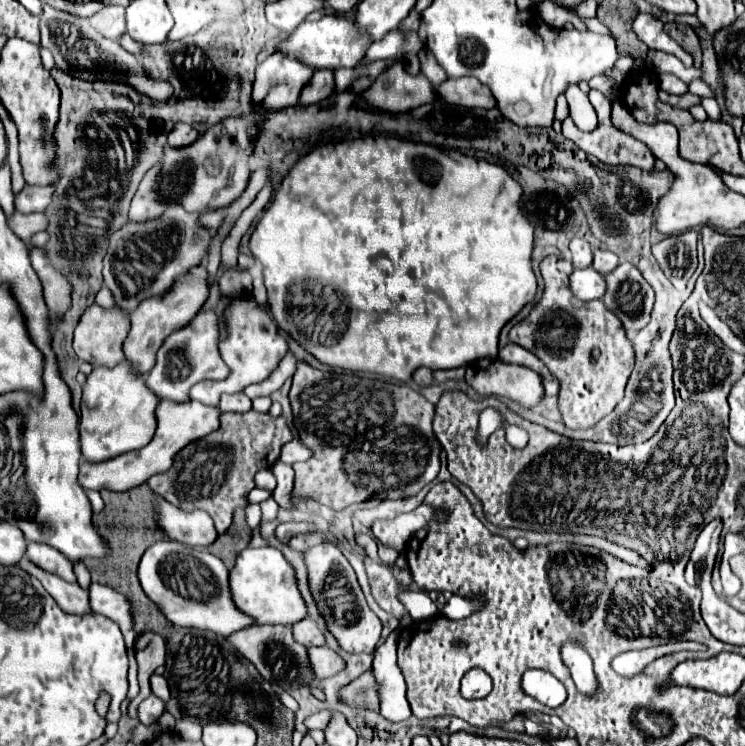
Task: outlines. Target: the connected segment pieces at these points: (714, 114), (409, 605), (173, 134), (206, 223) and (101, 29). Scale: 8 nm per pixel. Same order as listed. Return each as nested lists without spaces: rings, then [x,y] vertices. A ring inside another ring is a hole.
[[[701,98],[701,103],[709,118],[719,120],[722,116],[722,109],[714,99]]]
[[[405,590],[403,592],[403,604],[405,604],[405,608],[413,620],[431,620],[433,616],[439,614],[435,602],[427,596],[427,592]]]
[[[177,122],[173,126],[173,130],[169,132],[167,136],[167,142],[173,146],[173,148],[181,148],[181,146],[187,146],[191,142],[195,142],[199,136],[199,130],[195,130],[193,126],[189,124],[183,124],[183,122]]]
[[[219,210],[219,212],[205,212],[203,216],[199,216],[199,226],[207,228],[207,230],[213,228],[213,232],[215,232],[221,226],[224,218],[225,212],[223,210]]]
[[[109,6],[89,18],[91,26],[105,38],[119,40],[125,34],[125,8]]]

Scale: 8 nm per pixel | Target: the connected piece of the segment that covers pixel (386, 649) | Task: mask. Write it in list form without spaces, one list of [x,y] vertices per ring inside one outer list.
[[[391,632],[389,638],[373,654],[373,678],[379,686],[381,714],[387,720],[399,722],[411,714],[409,702],[405,698],[405,680],[401,668],[397,666],[397,634]]]

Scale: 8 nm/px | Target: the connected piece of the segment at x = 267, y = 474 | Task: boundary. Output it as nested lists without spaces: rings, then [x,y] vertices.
[[[271,468],[259,470],[259,472],[255,474],[255,486],[265,488],[265,490],[273,490],[273,488],[275,488],[275,476],[273,476]]]

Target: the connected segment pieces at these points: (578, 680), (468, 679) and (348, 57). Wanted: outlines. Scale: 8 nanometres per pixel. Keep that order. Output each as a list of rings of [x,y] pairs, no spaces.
[[[573,642],[563,644],[563,662],[571,670],[571,678],[581,694],[591,696],[599,690],[599,684],[597,684],[597,678],[593,672],[593,662],[581,646],[577,646]]]
[[[481,669],[469,670],[461,680],[461,694],[466,699],[479,699],[492,690],[492,679]]]
[[[325,14],[319,22],[305,20],[295,28],[291,36],[281,40],[277,46],[277,52],[283,52],[283,56],[295,56],[295,60],[303,60],[309,68],[353,68],[363,56],[369,46],[369,40],[365,36],[359,36],[353,18],[351,16],[339,16],[339,14]]]

